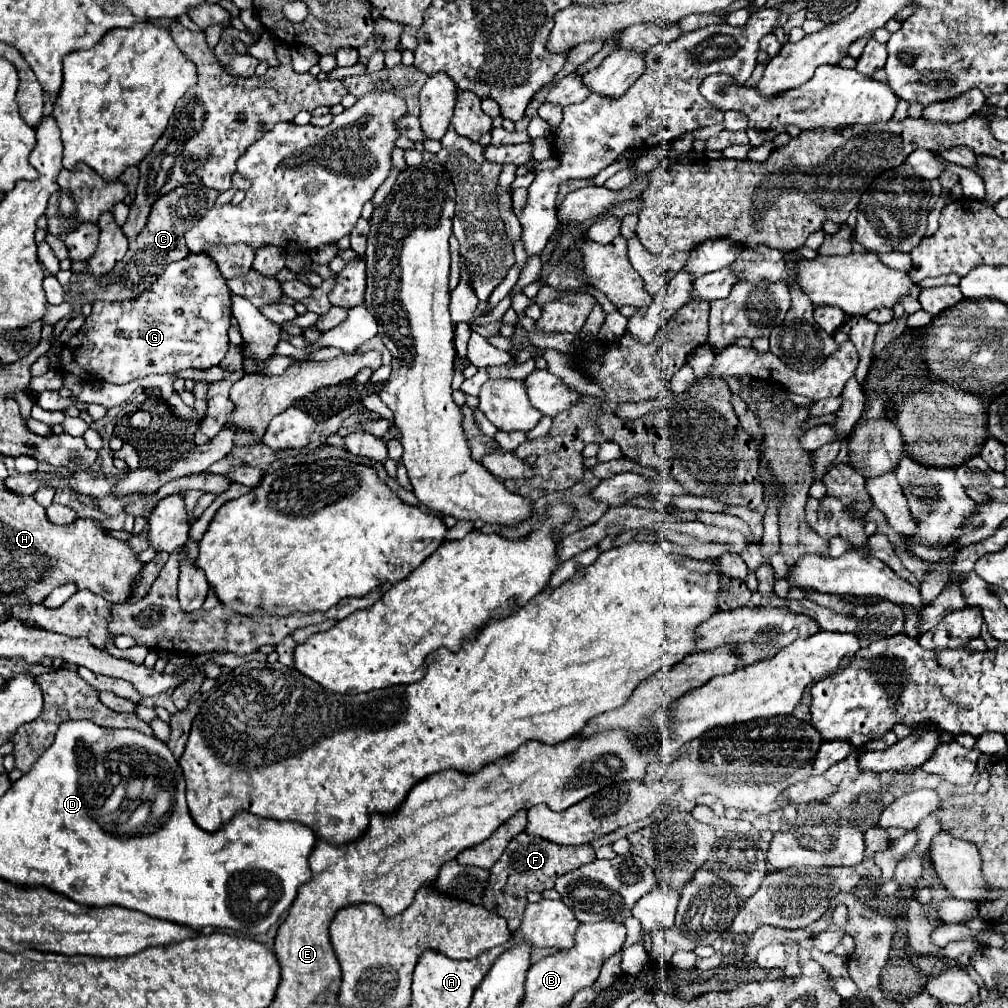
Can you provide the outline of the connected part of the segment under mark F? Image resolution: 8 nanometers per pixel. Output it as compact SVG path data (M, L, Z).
M520 833L508 843L502 857L490 869L490 879L488 887L484 889L482 905L488 907L488 911L504 917L508 921L508 929L514 933L520 925L526 905L526 899L520 899L522 895L526 895L528 891L552 889L560 875L592 861L596 861L596 851L592 845L558 845L536 835Z

